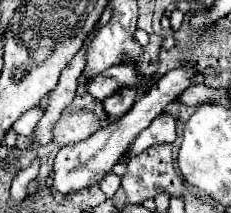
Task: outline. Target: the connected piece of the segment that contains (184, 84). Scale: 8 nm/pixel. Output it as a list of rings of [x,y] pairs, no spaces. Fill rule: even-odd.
[[[180,66],[176,70],[170,70],[168,74],[164,74],[156,84],[154,84],[144,96],[140,96],[134,106],[130,108],[130,112],[120,116],[118,120],[114,120],[112,124],[106,124],[104,128],[100,128],[100,132],[92,134],[88,140],[80,142],[80,144],[70,144],[64,146],[56,158],[54,158],[54,182],[52,182],[52,190],[60,192],[60,194],[68,194],[74,190],[82,190],[88,188],[92,184],[98,184],[100,178],[112,170],[112,166],[124,156],[130,144],[135,140],[136,136],[150,125],[154,120],[154,116],[164,112],[166,106],[174,101],[189,86],[193,85],[194,74],[196,74],[196,66]]]

